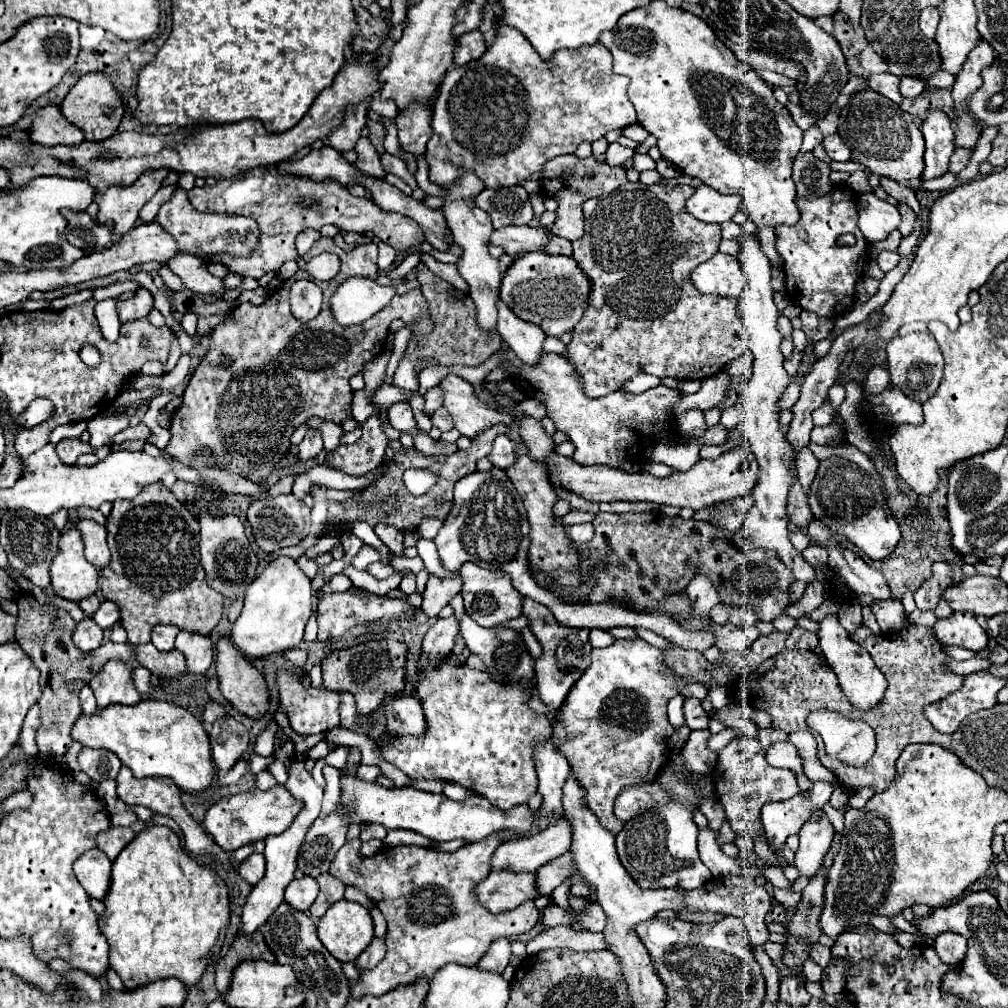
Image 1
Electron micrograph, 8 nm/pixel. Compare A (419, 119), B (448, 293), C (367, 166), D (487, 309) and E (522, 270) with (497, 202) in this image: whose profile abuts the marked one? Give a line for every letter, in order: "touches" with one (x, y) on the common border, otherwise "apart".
A: apart
B: apart
C: apart
D: touches (483, 209)
E: apart

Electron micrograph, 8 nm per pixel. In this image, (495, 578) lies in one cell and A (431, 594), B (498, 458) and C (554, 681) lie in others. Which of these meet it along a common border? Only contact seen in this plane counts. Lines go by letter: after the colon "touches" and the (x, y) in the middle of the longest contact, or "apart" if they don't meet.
A: touches (462, 583)
B: apart
C: touches (522, 605)

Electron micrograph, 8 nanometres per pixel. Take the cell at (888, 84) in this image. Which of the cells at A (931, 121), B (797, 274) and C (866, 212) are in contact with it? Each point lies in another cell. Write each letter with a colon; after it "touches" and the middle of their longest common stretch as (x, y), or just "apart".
A: apart
B: apart
C: apart

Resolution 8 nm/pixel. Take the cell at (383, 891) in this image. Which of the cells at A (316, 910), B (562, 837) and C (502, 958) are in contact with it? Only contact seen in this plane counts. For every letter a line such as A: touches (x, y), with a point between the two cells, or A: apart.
A: touches (336, 877)
B: touches (496, 849)
C: touches (490, 945)

